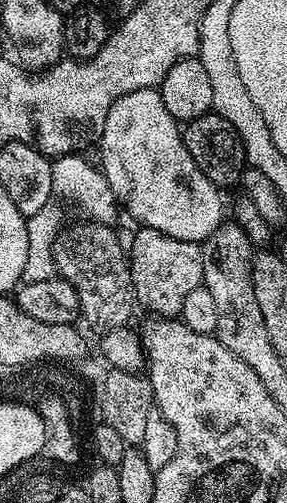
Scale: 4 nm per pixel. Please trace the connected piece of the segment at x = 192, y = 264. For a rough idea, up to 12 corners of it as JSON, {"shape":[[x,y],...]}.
{"shape":[[135,229],[132,289],[176,318],[204,283],[204,249]]}

